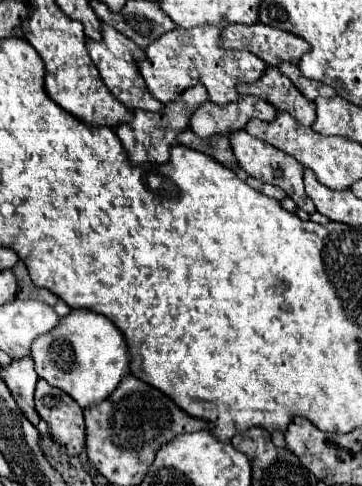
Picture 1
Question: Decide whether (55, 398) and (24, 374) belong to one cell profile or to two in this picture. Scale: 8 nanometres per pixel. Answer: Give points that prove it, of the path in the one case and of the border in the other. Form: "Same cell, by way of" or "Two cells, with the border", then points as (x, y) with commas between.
Two cells, with the border (38, 378), (38, 383), (34, 394), (35, 407), (36, 410), (39, 412), (39, 415), (48, 423), (48, 426), (50, 427), (50, 436)

